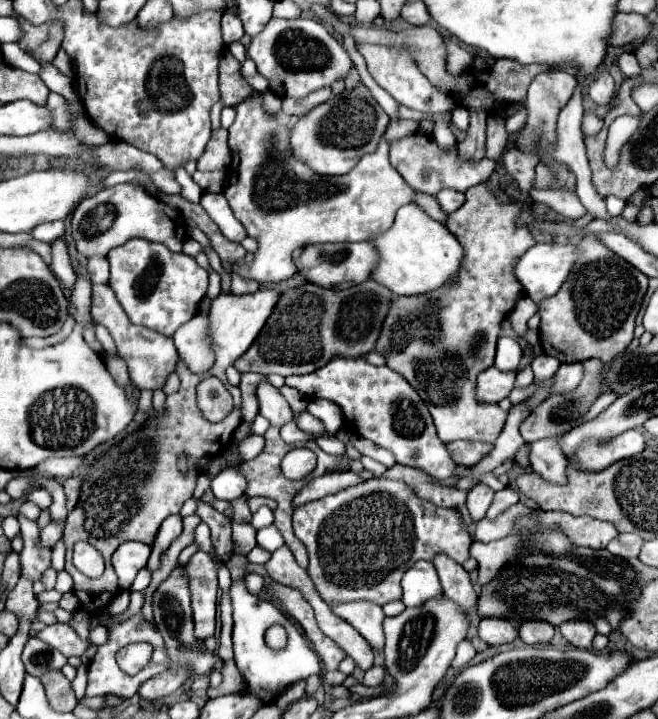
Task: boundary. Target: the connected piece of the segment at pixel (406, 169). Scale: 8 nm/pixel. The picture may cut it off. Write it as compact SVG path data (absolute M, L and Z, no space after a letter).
M413 133L409 137L397 139L391 143L391 153L389 153L391 165L401 173L401 177L411 185L415 191L427 193L427 195L437 195L441 189L455 189L455 191L466 192L471 185L485 183L489 175L495 171L495 161L491 159L481 159L481 161L463 161L459 159L457 145L449 149L441 149L433 135L429 133Z

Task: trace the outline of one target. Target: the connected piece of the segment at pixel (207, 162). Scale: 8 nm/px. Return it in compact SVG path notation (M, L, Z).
M223 127L213 131L213 135L205 147L205 153L197 161L199 171L225 171L229 167L231 151L227 145L227 137L229 137L229 133Z

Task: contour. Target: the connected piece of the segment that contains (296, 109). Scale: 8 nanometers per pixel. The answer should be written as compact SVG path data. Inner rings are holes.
M323 87L323 89L317 89L301 99L295 99L295 97L285 97L283 101L283 111L287 115L295 115L295 117L301 117L303 113L309 113L315 105L319 105L321 101L327 101L331 97L331 87Z

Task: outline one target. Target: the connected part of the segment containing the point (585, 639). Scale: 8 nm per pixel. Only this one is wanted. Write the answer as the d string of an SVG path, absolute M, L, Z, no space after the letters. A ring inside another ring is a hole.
M563 621L563 625L559 625L561 635L579 649L591 649L591 641L595 637L595 625L591 625L591 621Z

